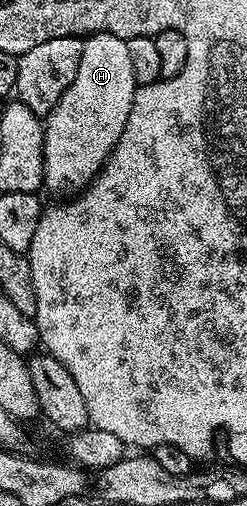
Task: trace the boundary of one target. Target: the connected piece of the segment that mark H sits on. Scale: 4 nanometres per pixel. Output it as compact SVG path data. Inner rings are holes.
M99 33L86 36L75 80L59 104L44 118L44 186L53 191L79 191L92 182L126 127L139 84L134 80L126 38Z

